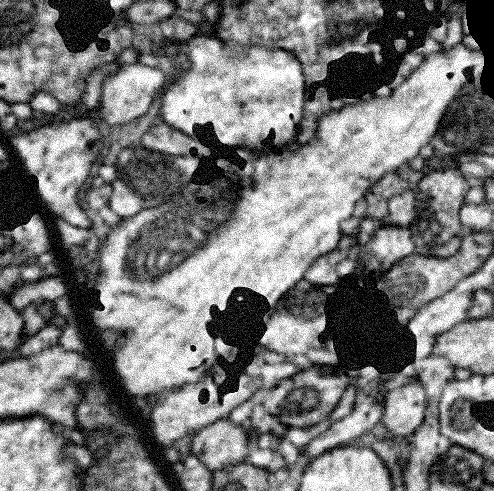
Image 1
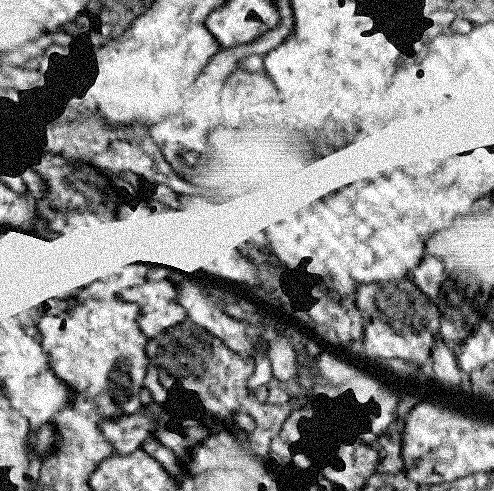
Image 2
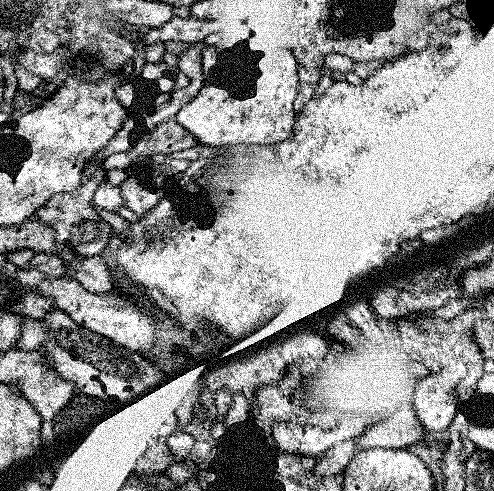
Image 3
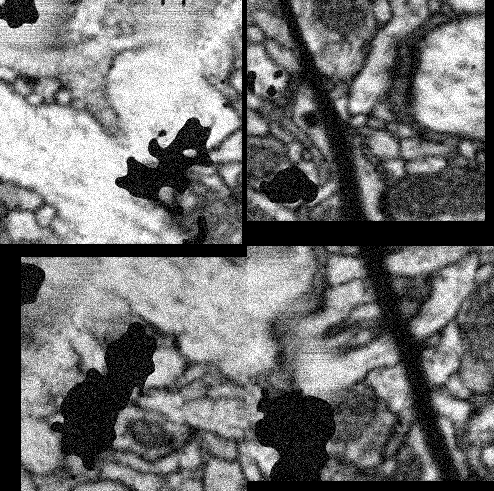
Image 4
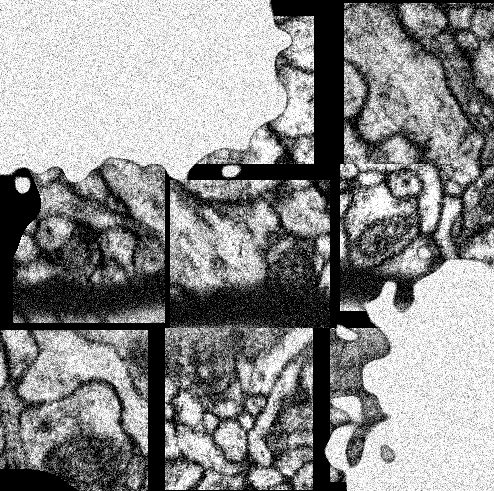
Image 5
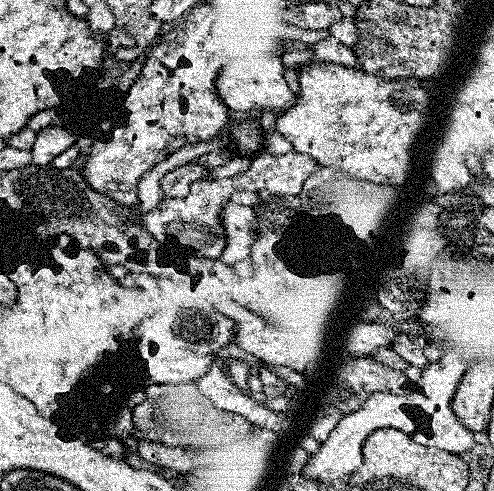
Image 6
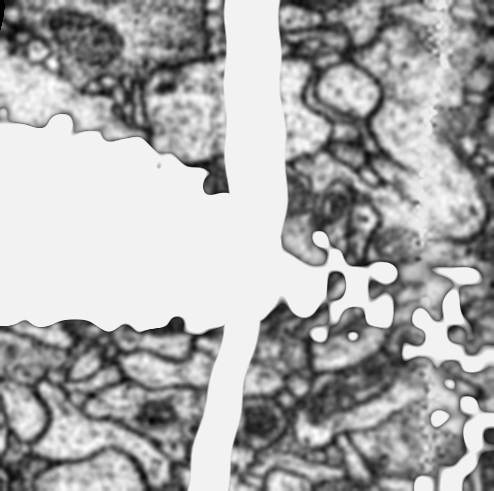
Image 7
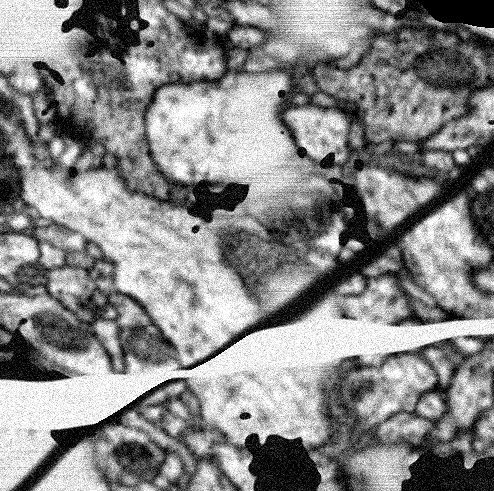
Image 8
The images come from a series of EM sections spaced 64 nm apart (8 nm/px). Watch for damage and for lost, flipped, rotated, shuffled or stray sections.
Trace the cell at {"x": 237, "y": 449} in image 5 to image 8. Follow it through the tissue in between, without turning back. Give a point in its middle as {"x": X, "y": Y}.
{"x": 206, "y": 490}

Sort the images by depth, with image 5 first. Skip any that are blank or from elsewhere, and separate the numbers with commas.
5, 6, 7, 2, 3, 4, 1, 8

